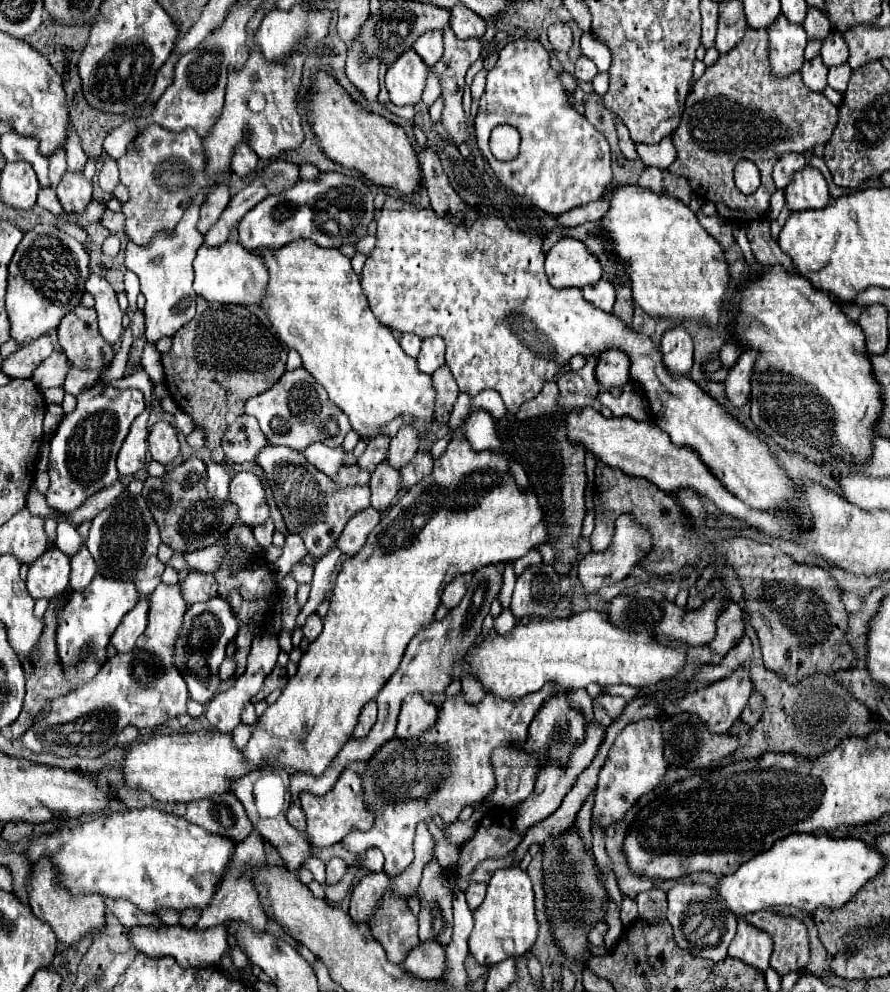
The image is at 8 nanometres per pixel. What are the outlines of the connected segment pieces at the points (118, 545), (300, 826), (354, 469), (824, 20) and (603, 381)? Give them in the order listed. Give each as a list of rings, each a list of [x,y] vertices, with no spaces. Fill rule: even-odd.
[[[120,493],[120,497],[110,507],[100,511],[94,517],[86,539],[86,547],[98,563],[98,573],[102,577],[110,577],[118,581],[134,581],[138,569],[146,565],[148,557],[156,555],[158,545],[160,545],[158,525],[152,519],[146,501],[140,495],[132,495],[132,493]]]
[[[290,805],[288,809],[288,823],[298,829],[298,831],[304,831],[306,829],[306,819],[304,819],[304,813],[298,805]]]
[[[346,465],[346,467],[338,473],[338,477],[334,477],[334,481],[336,481],[338,485],[342,485],[342,487],[346,487],[346,485],[360,485],[362,481],[364,481],[364,485],[368,485],[370,475],[372,475],[370,471],[358,467],[358,465],[352,465],[352,467]]]
[[[814,7],[808,9],[808,15],[806,15],[806,21],[802,27],[806,29],[810,41],[822,41],[822,39],[826,39],[826,33],[832,33],[828,17]]]
[[[608,349],[600,355],[596,379],[602,387],[622,387],[630,381],[630,359],[620,349]]]

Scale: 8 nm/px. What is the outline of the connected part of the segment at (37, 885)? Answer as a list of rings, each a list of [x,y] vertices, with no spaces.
[[[42,859],[38,865],[32,867],[32,879],[28,883],[28,891],[30,891],[30,907],[32,913],[46,921],[52,931],[56,933],[58,941],[62,941],[68,947],[78,945],[84,937],[96,937],[100,933],[104,933],[106,929],[106,903],[100,895],[86,895],[86,897],[78,897],[72,899],[72,895],[68,893],[66,887],[62,887],[56,881],[56,873],[50,865],[50,861]]]

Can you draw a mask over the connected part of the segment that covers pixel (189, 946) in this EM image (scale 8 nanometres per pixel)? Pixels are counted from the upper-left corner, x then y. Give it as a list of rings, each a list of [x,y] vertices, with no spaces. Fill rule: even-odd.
[[[170,925],[166,929],[154,929],[154,927],[134,927],[130,929],[130,941],[134,943],[134,947],[142,953],[146,953],[148,957],[164,957],[170,955],[178,961],[178,965],[182,965],[184,969],[190,967],[220,967],[222,957],[226,955],[226,951],[230,949],[230,937],[226,937],[226,927],[218,925],[206,931],[200,931],[196,927],[182,927],[182,925]]]

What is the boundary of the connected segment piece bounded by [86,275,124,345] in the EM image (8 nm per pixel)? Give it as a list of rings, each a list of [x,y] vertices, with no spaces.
[[[90,275],[86,281],[86,293],[90,293],[96,301],[94,309],[98,313],[98,325],[100,325],[102,337],[110,345],[114,345],[122,333],[122,315],[124,313],[118,307],[112,285],[100,275]]]

